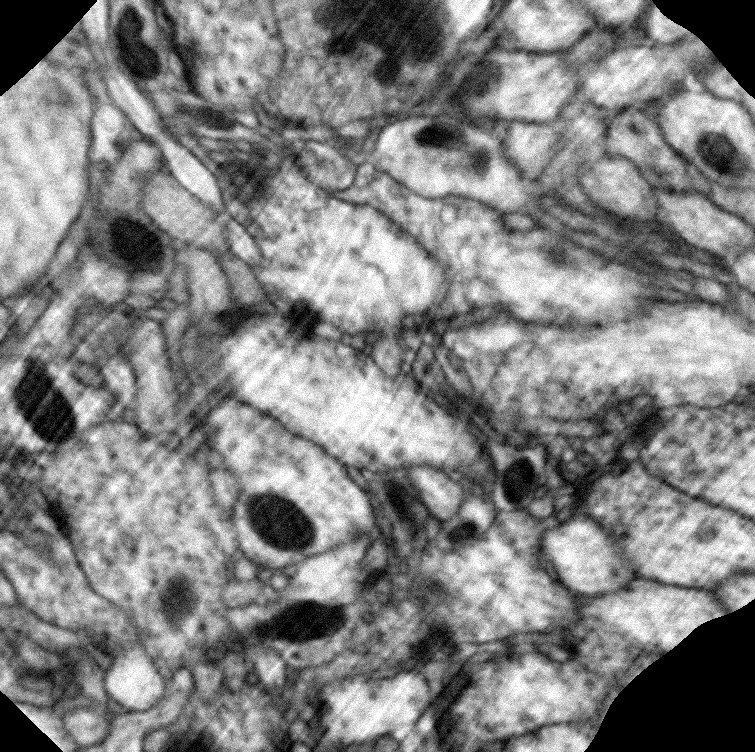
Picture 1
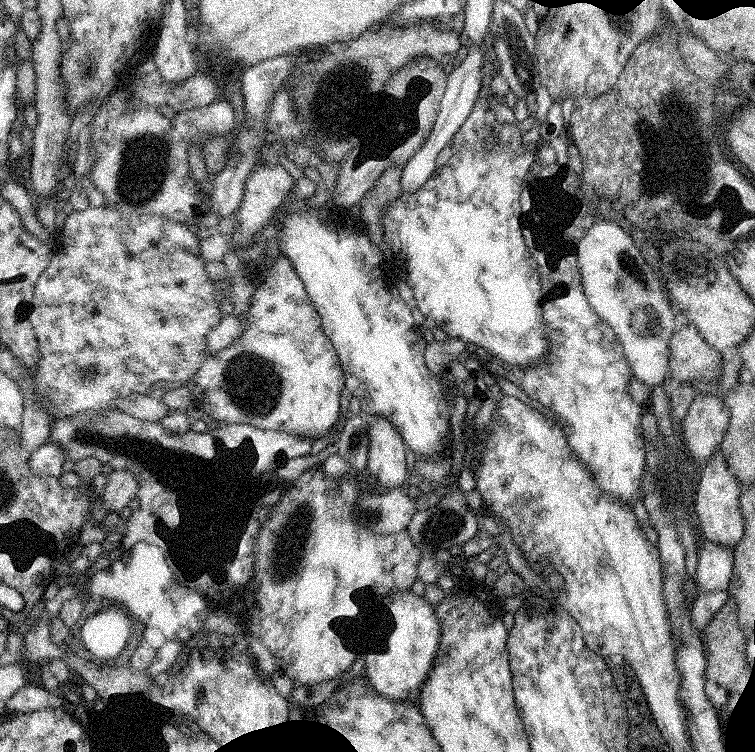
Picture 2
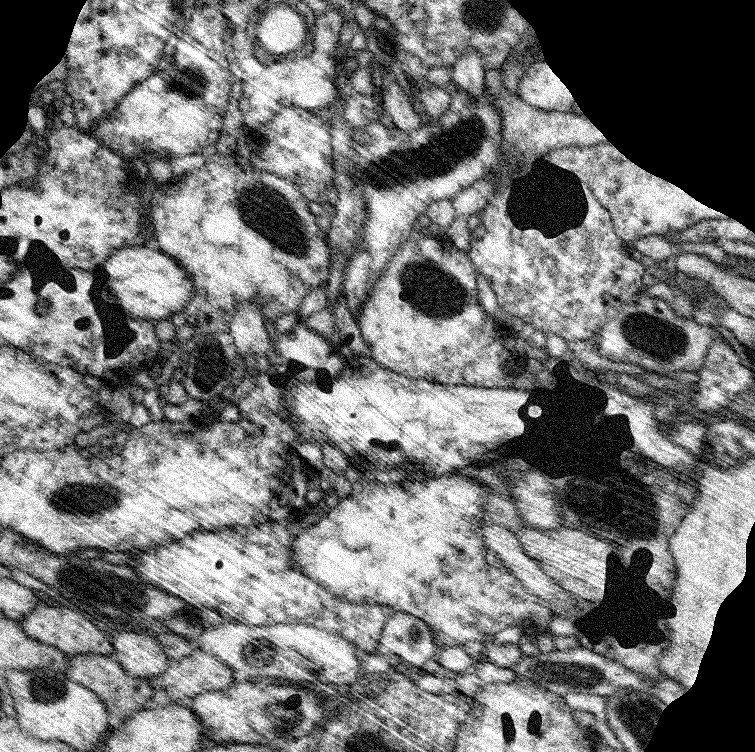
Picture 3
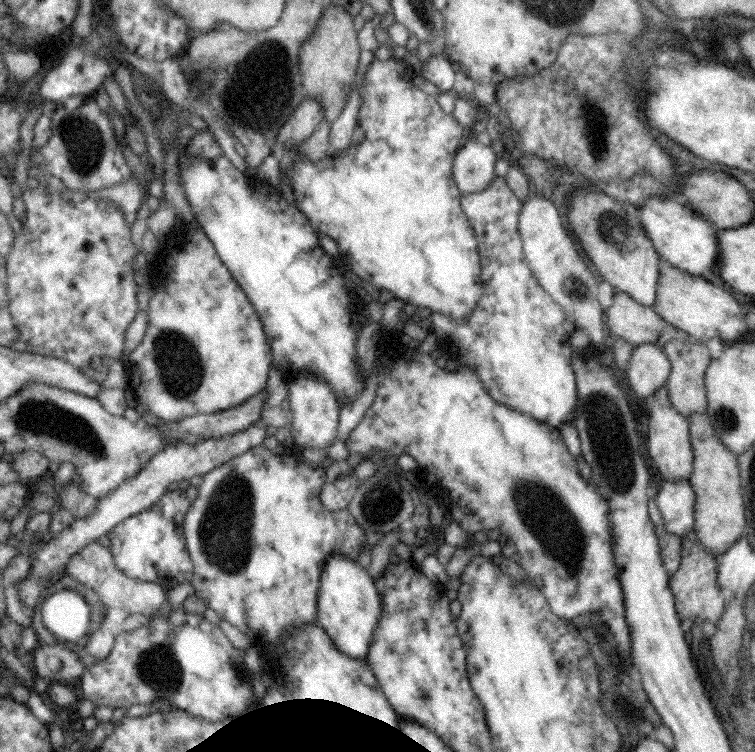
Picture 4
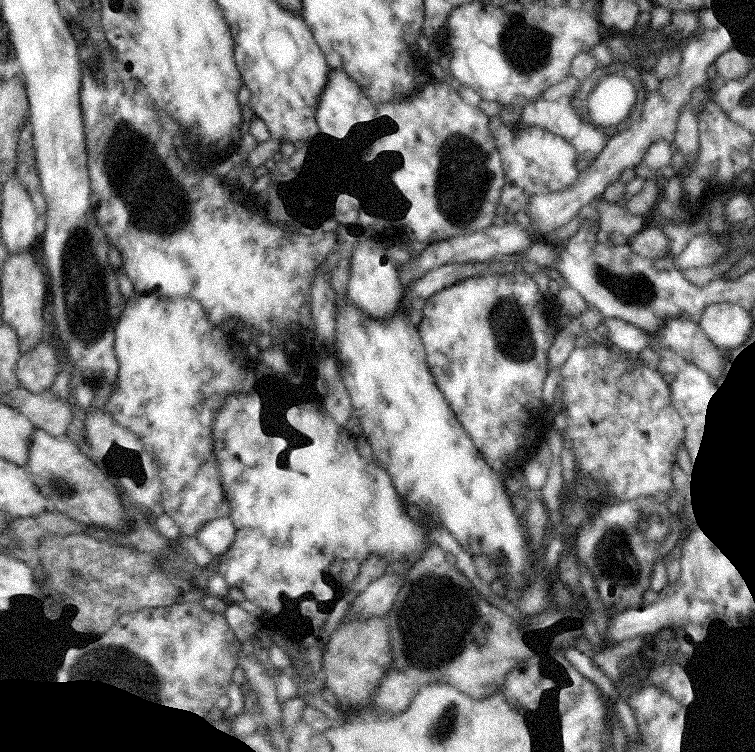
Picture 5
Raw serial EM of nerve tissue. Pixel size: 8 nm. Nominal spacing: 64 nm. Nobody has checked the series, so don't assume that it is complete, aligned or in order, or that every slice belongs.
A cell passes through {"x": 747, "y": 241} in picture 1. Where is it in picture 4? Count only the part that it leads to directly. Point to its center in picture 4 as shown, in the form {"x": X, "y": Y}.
{"x": 668, "y": 433}

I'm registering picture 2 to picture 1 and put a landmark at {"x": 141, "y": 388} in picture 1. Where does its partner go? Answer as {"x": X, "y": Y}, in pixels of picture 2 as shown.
{"x": 234, "y": 220}

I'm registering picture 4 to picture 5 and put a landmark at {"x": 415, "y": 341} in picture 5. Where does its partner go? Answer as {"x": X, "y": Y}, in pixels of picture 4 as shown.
{"x": 275, "y": 340}

